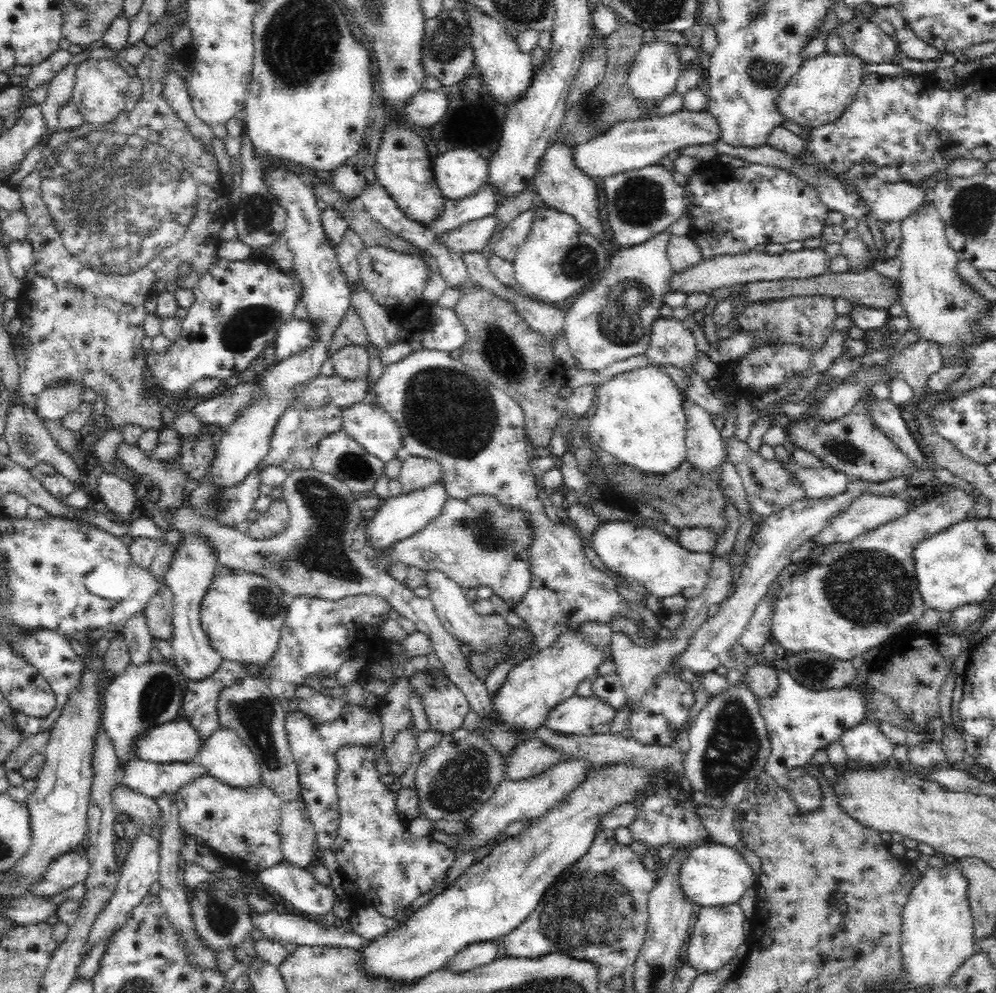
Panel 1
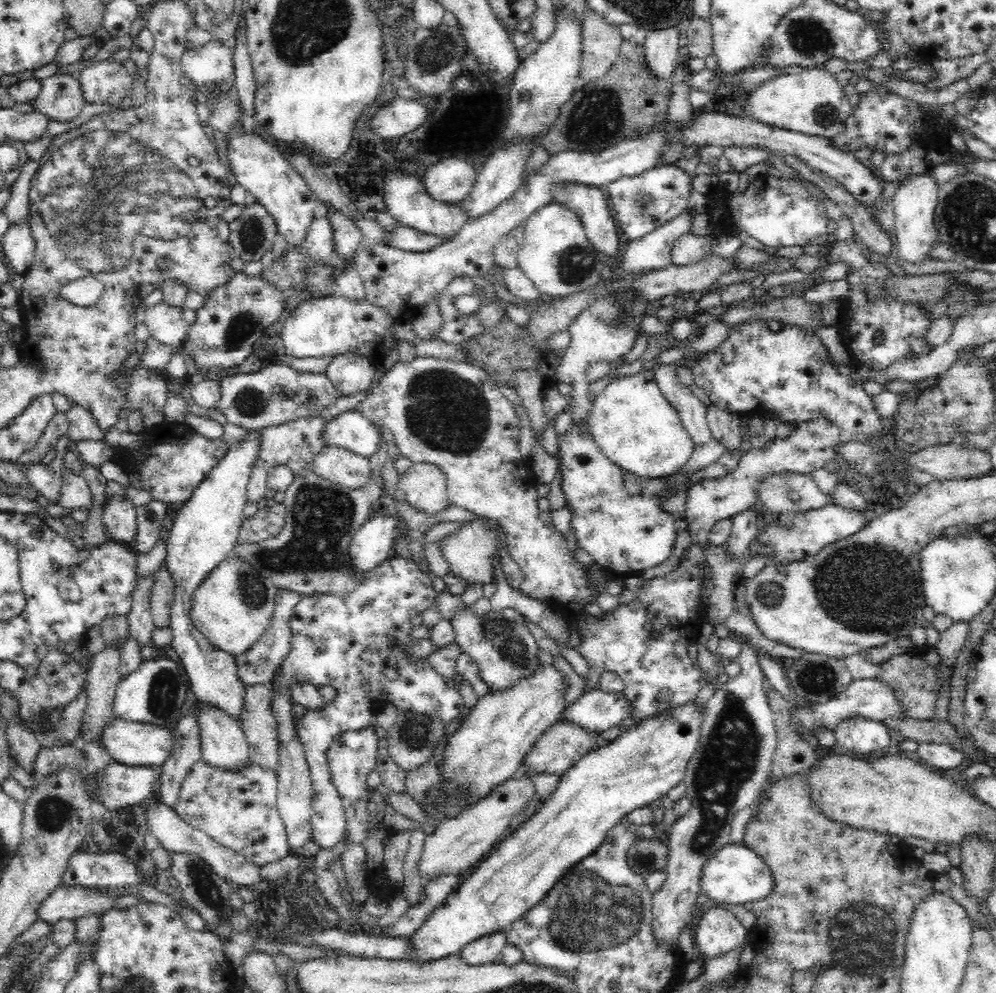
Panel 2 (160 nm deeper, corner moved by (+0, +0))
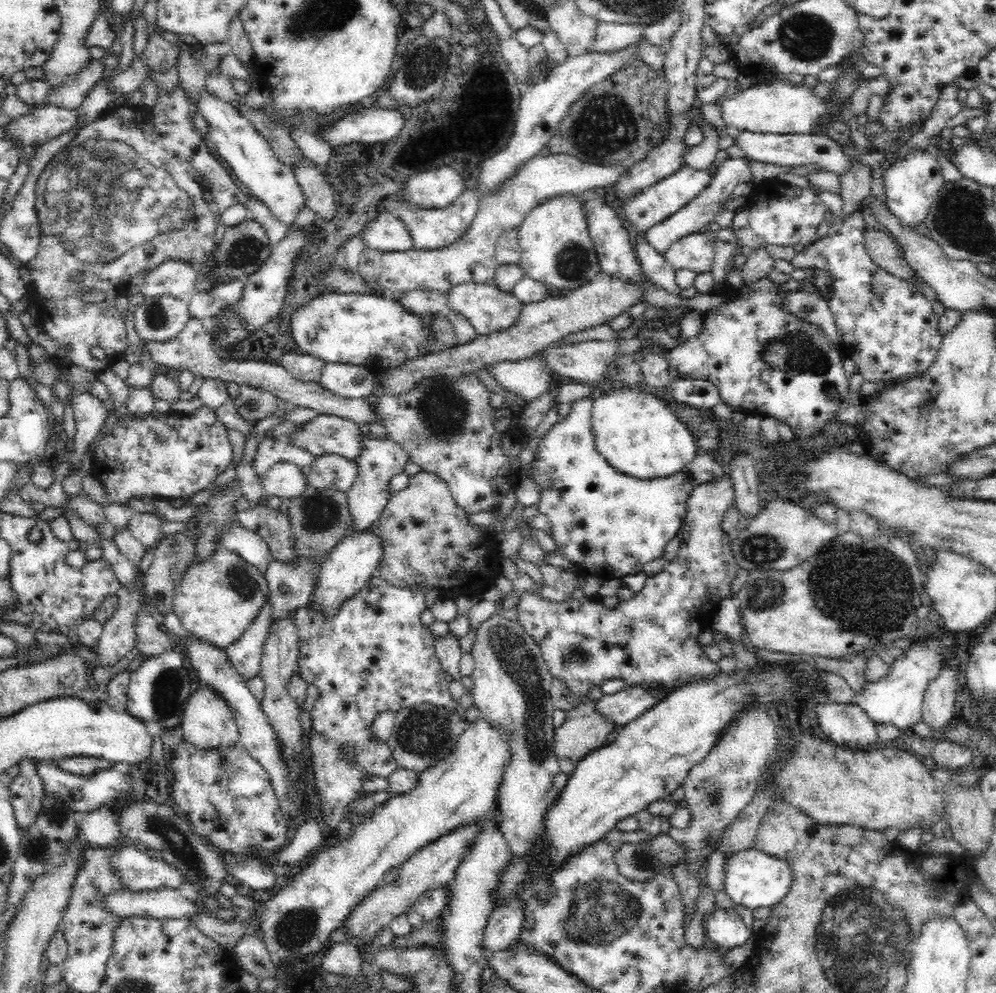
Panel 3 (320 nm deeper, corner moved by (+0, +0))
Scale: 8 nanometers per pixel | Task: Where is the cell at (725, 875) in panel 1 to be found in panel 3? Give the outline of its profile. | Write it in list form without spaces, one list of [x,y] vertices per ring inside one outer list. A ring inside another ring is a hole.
[[[747,849],[734,852],[724,862],[724,894],[734,902],[748,909],[772,907],[786,896],[792,884],[790,866],[764,852]]]

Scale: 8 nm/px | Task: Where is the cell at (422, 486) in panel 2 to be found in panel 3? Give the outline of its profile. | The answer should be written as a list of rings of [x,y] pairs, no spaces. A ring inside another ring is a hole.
[[[426,471],[410,475],[408,486],[390,494],[381,518],[370,527],[377,533],[384,549],[377,575],[395,585],[418,583],[425,590],[438,588],[441,598],[480,597],[495,584],[502,569],[490,566],[488,554],[496,550],[486,550],[480,527],[470,524],[468,517],[469,515],[456,505],[445,480]]]

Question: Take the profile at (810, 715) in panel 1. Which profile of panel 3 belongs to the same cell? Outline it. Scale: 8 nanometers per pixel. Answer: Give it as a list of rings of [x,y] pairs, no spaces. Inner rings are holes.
[[[954,633],[944,638],[942,642],[929,642],[925,639],[924,642],[919,642],[917,639],[911,640],[904,656],[891,665],[890,674],[879,681],[865,681],[860,692],[852,693],[849,704],[861,708],[876,724],[889,723],[905,732],[921,720],[926,687],[938,674],[941,664],[945,660],[950,660],[952,655],[954,658],[955,646]]]

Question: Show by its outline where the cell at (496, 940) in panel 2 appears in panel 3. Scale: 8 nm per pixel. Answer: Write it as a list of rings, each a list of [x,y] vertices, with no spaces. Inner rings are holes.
[[[512,900],[491,914],[481,940],[484,955],[490,957],[518,944],[522,932],[523,908],[524,901]]]

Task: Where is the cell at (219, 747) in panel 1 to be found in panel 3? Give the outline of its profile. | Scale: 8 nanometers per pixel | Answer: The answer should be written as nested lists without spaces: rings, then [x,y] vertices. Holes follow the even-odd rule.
[[[201,686],[187,700],[180,726],[185,742],[206,752],[212,752],[216,748],[234,748],[240,743],[240,733],[232,712],[224,699],[206,687]]]

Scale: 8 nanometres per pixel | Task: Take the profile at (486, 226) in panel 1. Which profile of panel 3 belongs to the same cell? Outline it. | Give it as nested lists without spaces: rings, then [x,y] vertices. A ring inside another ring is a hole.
[[[379,211],[361,232],[365,246],[384,252],[414,249],[414,239],[405,224],[393,213]]]

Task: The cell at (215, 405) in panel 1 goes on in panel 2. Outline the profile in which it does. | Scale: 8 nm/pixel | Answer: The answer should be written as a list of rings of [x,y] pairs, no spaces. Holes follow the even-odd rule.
[[[288,363],[249,374],[224,375],[220,382],[220,400],[214,404],[214,410],[220,410],[229,424],[246,431],[276,426],[309,413],[320,415],[342,396],[326,374],[301,374]]]

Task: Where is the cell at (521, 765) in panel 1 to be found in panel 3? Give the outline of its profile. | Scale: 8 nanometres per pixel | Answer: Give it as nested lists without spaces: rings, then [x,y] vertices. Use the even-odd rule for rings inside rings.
[[[582,701],[566,712],[561,726],[554,727],[550,750],[558,762],[578,762],[588,753],[607,744],[606,736],[614,730],[617,729],[612,723],[597,715],[593,701]]]

